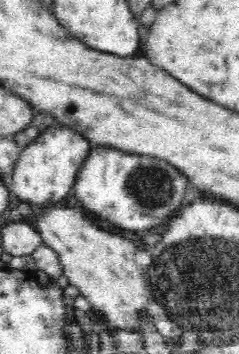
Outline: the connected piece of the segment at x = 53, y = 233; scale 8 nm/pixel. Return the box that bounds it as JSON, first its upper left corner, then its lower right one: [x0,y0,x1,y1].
[33,207,151,332]

